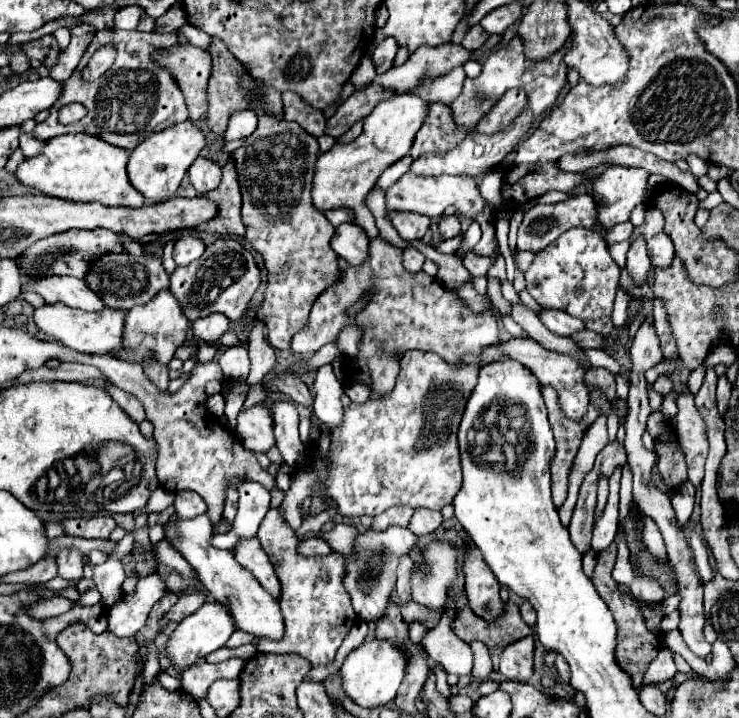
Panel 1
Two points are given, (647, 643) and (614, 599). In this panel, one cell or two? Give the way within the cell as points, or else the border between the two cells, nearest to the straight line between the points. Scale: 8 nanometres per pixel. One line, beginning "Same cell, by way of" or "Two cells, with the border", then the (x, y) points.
Same cell, by way of (639, 638), (629, 632)

